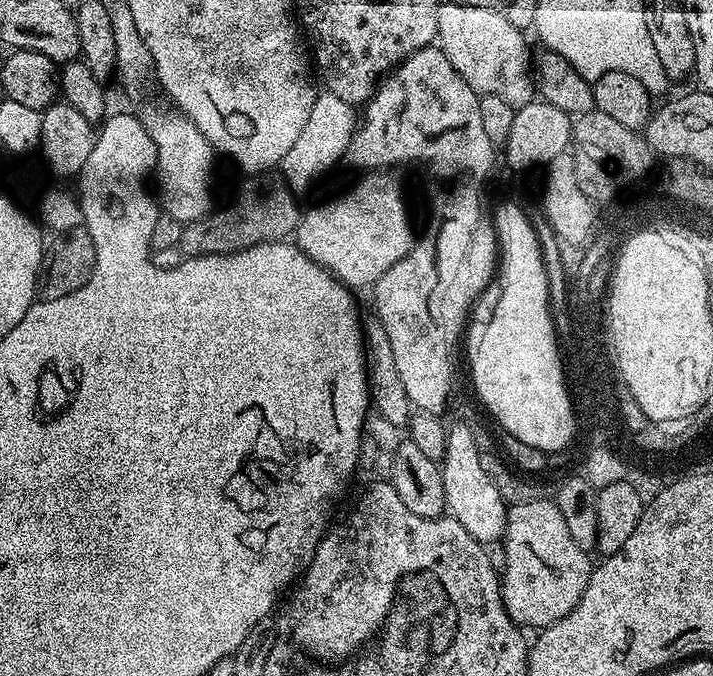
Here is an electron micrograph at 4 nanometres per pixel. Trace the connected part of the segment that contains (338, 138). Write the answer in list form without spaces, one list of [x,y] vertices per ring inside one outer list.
[[[324,90],[317,95],[314,107],[310,110],[309,121],[278,165],[282,170],[281,177],[293,193],[301,194],[316,178],[345,157],[358,127],[358,116],[354,112],[353,105],[343,102],[342,98],[332,92]]]

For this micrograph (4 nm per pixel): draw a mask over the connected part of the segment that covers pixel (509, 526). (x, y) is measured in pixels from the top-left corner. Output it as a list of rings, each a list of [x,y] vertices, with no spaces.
[[[555,499],[511,505],[502,543],[506,566],[502,571],[500,593],[515,624],[531,630],[548,628],[578,606],[578,598],[582,598],[590,582],[594,564],[588,561],[591,560],[589,553],[578,550]]]

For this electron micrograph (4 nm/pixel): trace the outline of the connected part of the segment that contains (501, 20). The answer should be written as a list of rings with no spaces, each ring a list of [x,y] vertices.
[[[444,2],[438,10],[436,40],[450,66],[454,66],[481,97],[498,95],[513,109],[534,98],[533,53],[528,52],[528,40],[524,36],[527,35],[514,26],[503,11],[495,8]]]

